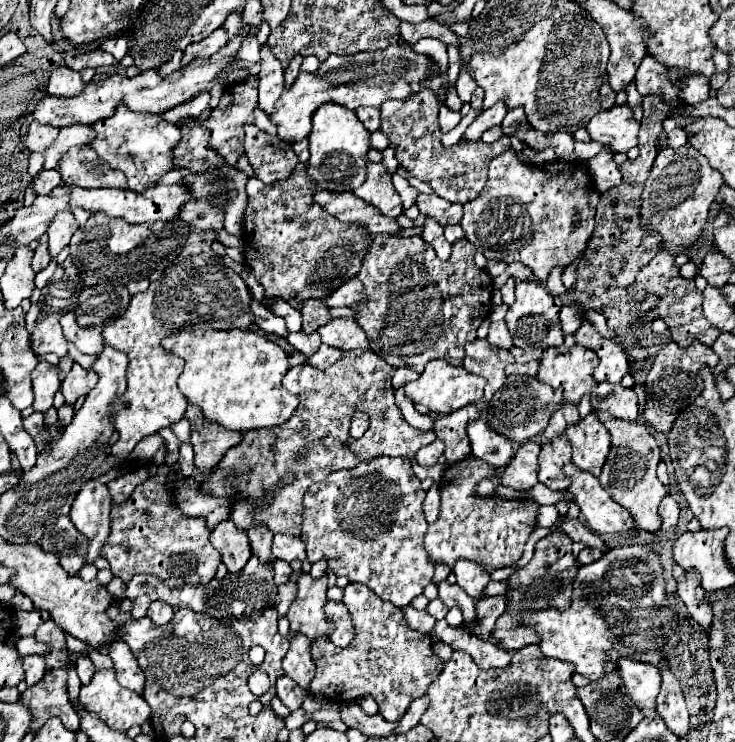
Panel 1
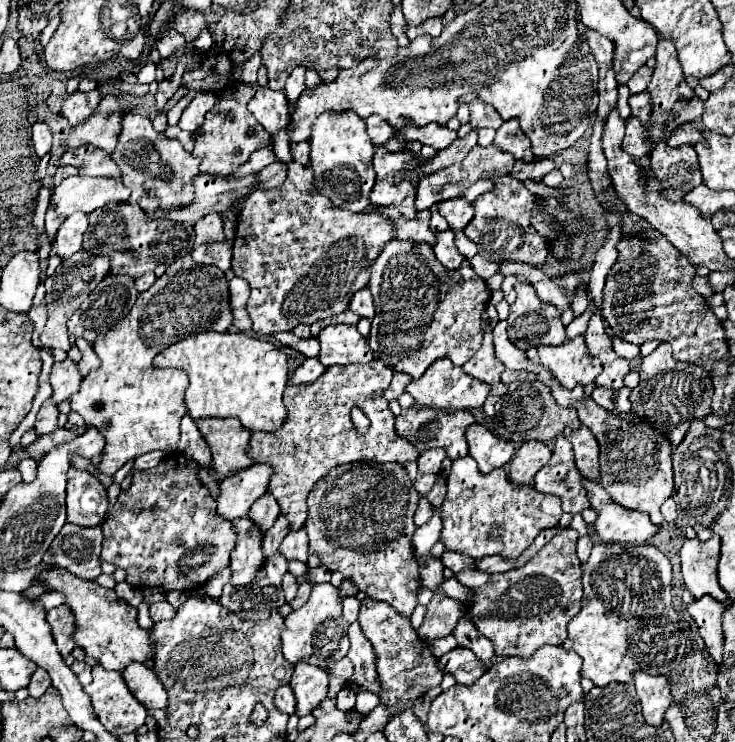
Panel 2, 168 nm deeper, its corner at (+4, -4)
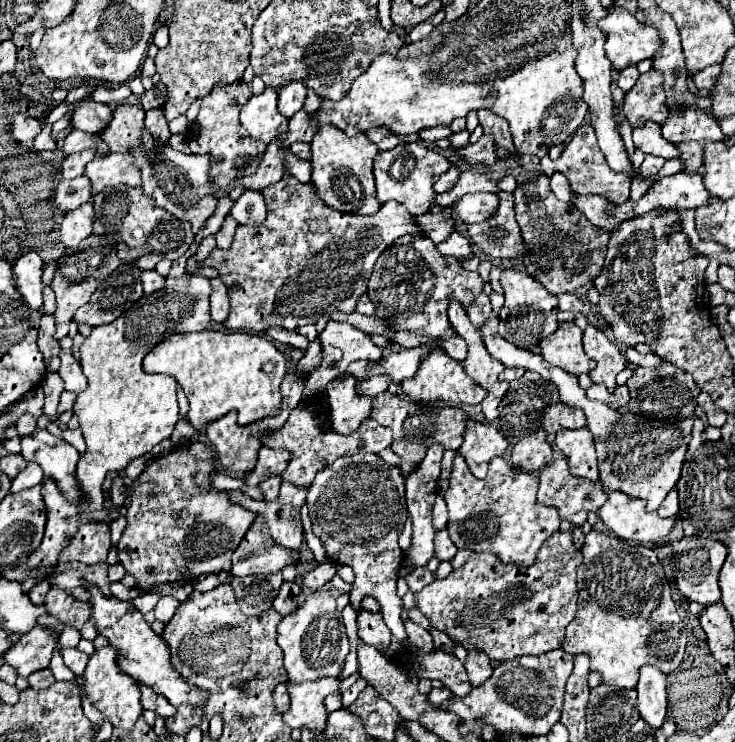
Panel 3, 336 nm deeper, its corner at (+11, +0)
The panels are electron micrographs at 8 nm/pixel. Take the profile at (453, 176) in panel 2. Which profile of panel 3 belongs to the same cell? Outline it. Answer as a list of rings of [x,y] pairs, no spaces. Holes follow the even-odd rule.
[[[455,164],[451,165],[451,168],[449,168],[445,174],[441,174],[441,176],[439,176],[439,180],[433,184],[433,186],[435,186],[435,192],[437,192],[437,194],[441,194],[441,192],[451,190],[451,188],[457,184],[459,176],[460,168]]]

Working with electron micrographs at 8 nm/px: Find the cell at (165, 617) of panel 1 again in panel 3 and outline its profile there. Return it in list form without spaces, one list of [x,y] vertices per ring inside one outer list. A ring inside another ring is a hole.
[[[163,596],[163,598],[157,602],[157,606],[155,606],[155,618],[157,618],[159,622],[163,622],[163,624],[169,622],[169,620],[173,618],[177,606],[179,606],[179,600],[177,600],[177,598],[173,598],[173,596]]]

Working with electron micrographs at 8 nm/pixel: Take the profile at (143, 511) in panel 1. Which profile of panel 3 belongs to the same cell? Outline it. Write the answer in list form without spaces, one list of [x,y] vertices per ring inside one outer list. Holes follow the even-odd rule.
[[[207,444],[177,446],[169,454],[157,456],[131,488],[123,490],[129,500],[127,526],[117,544],[117,556],[123,568],[135,576],[137,588],[193,582],[201,574],[231,568],[231,554],[255,514],[229,502],[225,492],[211,488],[209,472],[215,466],[215,454]]]

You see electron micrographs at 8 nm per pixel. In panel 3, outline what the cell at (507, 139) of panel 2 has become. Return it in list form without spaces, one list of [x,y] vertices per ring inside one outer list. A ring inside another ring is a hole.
[[[493,134],[487,138],[481,138],[477,144],[469,144],[465,148],[457,150],[459,156],[463,156],[471,166],[483,164],[483,166],[491,166],[497,160],[497,152],[495,152],[495,138]]]

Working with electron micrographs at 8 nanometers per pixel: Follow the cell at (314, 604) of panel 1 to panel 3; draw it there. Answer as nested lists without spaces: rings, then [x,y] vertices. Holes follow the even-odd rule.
[[[325,590],[311,592],[305,604],[295,614],[289,614],[279,622],[277,632],[279,632],[277,644],[285,654],[285,670],[291,682],[337,676],[345,662],[345,656],[349,654],[345,624],[341,622],[341,616],[337,612],[335,598]]]

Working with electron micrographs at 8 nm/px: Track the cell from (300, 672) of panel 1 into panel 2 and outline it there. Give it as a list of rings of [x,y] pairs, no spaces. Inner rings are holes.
[[[296,664],[290,686],[296,696],[296,716],[312,714],[312,710],[328,696],[328,672],[312,664]]]

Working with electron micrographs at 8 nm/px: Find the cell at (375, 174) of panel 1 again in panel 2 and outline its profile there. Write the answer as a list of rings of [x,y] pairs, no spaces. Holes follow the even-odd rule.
[[[474,128],[466,138],[458,138],[450,148],[436,152],[436,156],[432,160],[420,162],[418,164],[418,156],[414,156],[412,152],[390,152],[386,148],[378,148],[376,156],[374,156],[374,170],[376,170],[376,188],[372,190],[372,204],[374,206],[394,206],[400,212],[404,212],[404,216],[408,218],[416,218],[416,206],[414,206],[414,198],[416,198],[416,184],[424,178],[430,176],[442,168],[448,168],[456,162],[462,162],[464,156],[470,152],[470,148],[474,148],[478,142],[478,128]]]

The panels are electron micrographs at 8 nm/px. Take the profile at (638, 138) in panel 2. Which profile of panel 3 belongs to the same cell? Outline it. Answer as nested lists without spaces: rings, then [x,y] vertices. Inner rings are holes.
[[[647,122],[641,128],[633,128],[633,142],[635,142],[635,148],[651,156],[661,156],[667,160],[679,156],[679,150],[675,148],[675,144],[667,142],[661,136],[661,126],[657,122]]]

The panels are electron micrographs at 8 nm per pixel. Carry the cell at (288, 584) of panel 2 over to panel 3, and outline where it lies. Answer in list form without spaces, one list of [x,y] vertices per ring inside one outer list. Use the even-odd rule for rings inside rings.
[[[283,582],[281,590],[279,590],[279,596],[275,598],[273,608],[275,608],[281,616],[291,614],[293,608],[295,608],[295,598],[297,598],[299,592],[301,592],[301,586],[299,586],[297,582]]]

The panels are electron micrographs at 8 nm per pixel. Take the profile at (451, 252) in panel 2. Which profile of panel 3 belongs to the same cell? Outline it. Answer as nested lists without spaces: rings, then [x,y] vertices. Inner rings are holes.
[[[453,232],[447,240],[443,240],[441,244],[437,244],[437,250],[441,250],[443,256],[457,258],[459,262],[465,260],[465,258],[469,258],[473,254],[471,242],[465,236],[461,236],[459,232]]]

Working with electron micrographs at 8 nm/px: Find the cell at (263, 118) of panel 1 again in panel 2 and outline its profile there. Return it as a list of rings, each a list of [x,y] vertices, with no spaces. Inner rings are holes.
[[[278,132],[278,136],[272,136],[272,144],[274,144],[274,152],[278,156],[280,162],[292,162],[292,152],[290,152],[290,140],[286,136],[286,132]]]

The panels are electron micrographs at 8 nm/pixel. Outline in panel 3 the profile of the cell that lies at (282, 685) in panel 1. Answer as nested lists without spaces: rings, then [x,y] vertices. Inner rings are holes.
[[[277,684],[277,688],[273,690],[273,706],[277,708],[277,712],[285,712],[289,708],[289,694],[285,684]]]

